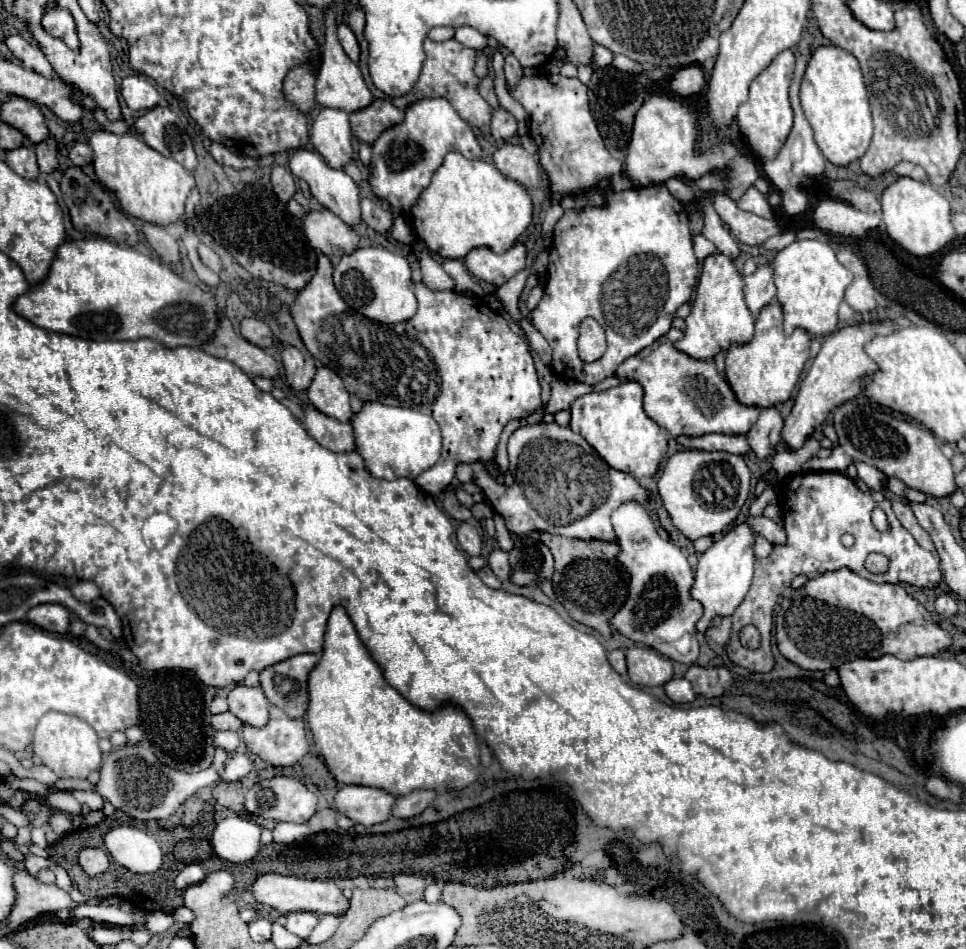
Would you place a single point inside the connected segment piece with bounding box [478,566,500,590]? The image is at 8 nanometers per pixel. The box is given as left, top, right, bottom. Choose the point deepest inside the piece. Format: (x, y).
(486, 576)

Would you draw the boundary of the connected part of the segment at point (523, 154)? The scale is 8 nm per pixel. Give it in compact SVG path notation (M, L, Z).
M510 142L502 144L494 152L494 164L504 176L520 182L528 190L538 186L538 182L540 182L538 162L520 144L510 144Z

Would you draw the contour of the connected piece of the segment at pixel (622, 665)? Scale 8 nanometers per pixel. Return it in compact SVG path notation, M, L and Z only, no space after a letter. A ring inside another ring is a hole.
M612 650L608 652L608 662L610 666L622 676L626 678L626 660L624 660L624 650Z

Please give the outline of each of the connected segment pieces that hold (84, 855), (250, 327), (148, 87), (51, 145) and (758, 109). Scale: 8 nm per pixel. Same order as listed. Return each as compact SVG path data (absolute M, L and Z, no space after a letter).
M84 848L78 854L78 864L88 876L96 876L100 872L106 872L108 868L108 856L100 848Z
M244 318L244 320L240 322L240 332L242 332L242 336L244 336L248 342L252 342L252 344L256 344L256 346L260 346L260 348L266 348L266 346L272 344L272 330L270 330L270 326L268 326L266 322L262 322L262 320Z
M138 74L126 76L120 86L120 94L128 108L132 110L146 110L158 104L158 90L145 76Z
M50 134L44 142L36 146L36 156L38 156L38 166L42 174L50 174L58 166L58 144L56 138Z
M784 50L780 52L766 70L762 70L750 84L750 98L746 104L742 104L738 108L738 116L736 122L740 126L740 132L746 136L746 140L750 142L750 148L762 158L774 158L780 150L780 146L784 146L790 130L792 130L792 120L794 120L794 112L790 106L790 84L792 84L792 74L794 74L794 66L796 66L796 54L792 50Z

